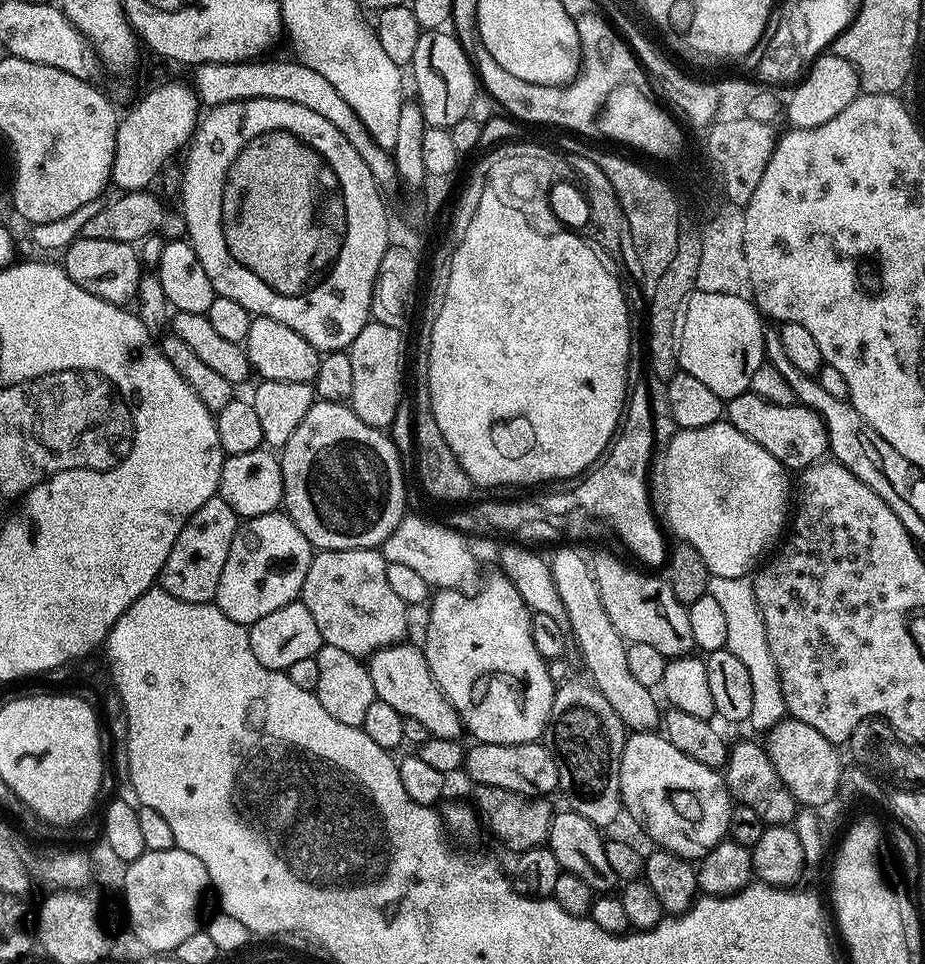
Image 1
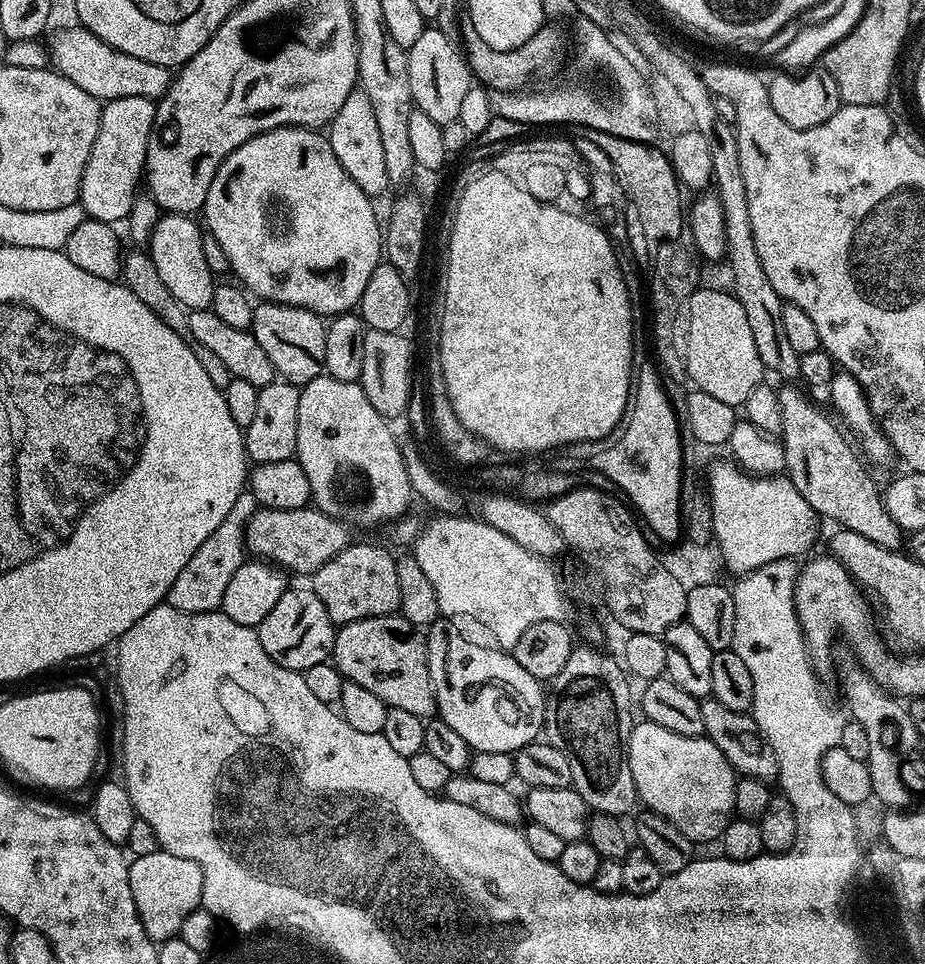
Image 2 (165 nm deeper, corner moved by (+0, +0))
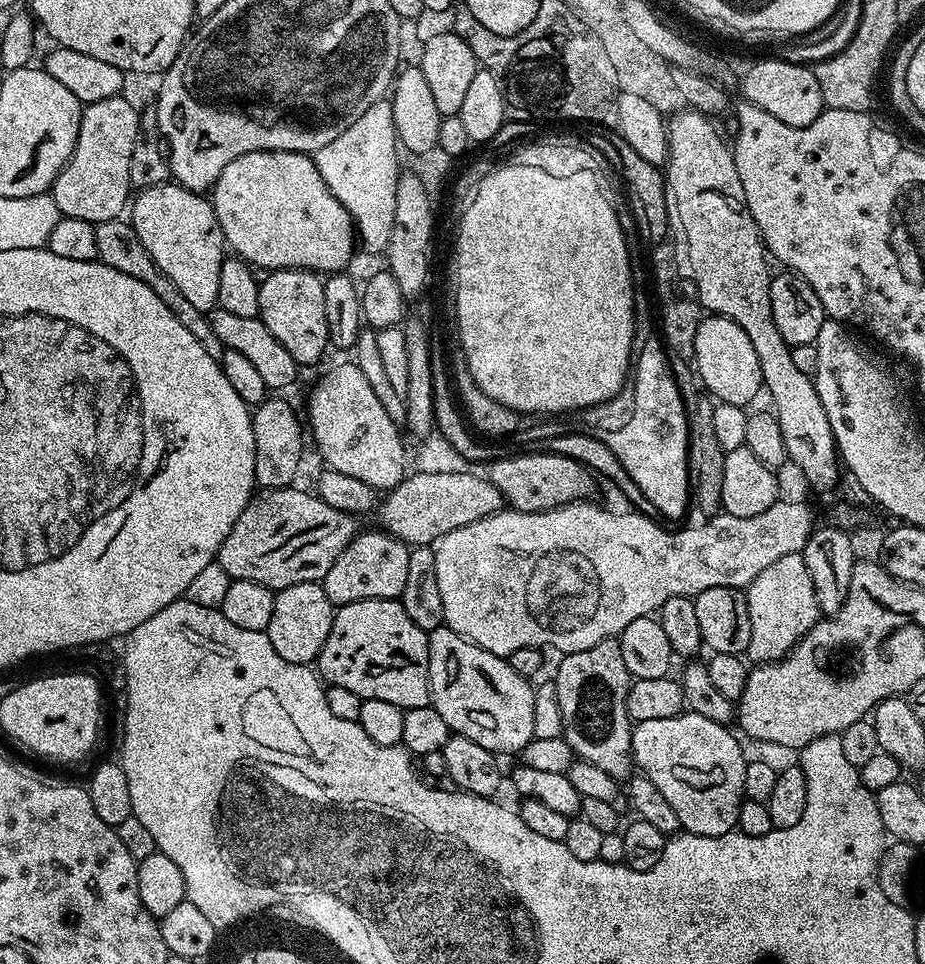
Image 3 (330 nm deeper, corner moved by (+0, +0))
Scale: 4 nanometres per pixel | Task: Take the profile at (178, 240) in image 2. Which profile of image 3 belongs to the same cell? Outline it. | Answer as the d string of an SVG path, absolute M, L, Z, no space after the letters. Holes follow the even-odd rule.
M167 182L137 191L130 204L131 212L130 223L138 238L142 238L142 246L150 250L150 258L158 262L158 270L162 270L200 312L207 314L217 307L218 278L222 275L226 245L211 199L181 184Z

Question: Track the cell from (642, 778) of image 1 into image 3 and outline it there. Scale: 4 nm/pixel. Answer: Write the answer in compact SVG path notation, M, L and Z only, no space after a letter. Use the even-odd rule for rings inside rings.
M687 710L681 712L679 716L675 716L674 718L650 718L649 720L641 720L633 727L632 758L635 767L639 769L643 776L650 778L650 782L654 782L654 786L658 786L662 798L666 798L666 802L670 802L674 814L678 814L678 822L683 831L693 832L699 836L727 836L736 828L738 810L742 801L745 799L744 765L746 763L746 755L744 756L739 742L728 731L729 729L725 725L719 724L718 722L710 722L710 718L702 718L702 714L694 714Z

